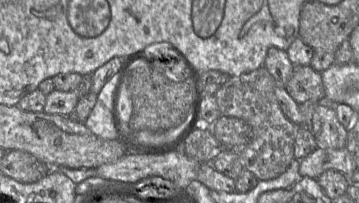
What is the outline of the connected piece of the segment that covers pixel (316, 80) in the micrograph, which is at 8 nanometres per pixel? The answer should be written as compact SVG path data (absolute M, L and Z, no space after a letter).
M310 65L294 66L285 89L300 106L325 103L325 88L321 73L316 72Z

